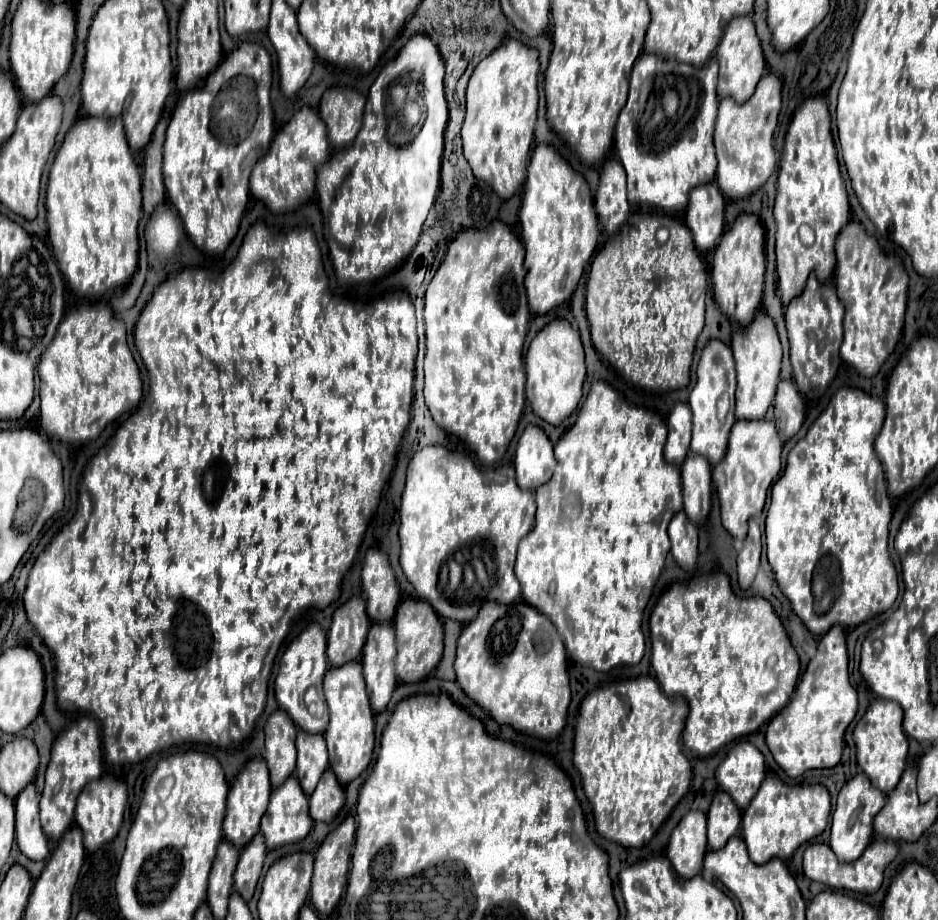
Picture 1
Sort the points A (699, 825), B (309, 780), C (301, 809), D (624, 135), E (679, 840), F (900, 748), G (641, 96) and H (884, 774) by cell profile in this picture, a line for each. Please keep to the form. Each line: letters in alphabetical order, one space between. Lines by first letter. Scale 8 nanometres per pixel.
A E
B
C
D G
F H

